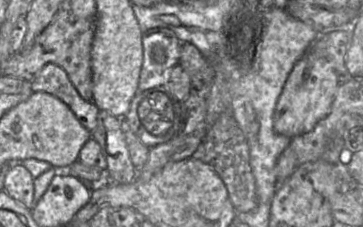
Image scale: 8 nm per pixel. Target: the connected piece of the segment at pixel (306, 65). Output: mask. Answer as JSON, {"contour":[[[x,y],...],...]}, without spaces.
{"contour":[[[306,52],[295,63],[277,101],[273,115],[275,132],[289,138],[310,132],[328,115],[339,85],[337,75],[329,62],[321,55]]]}

